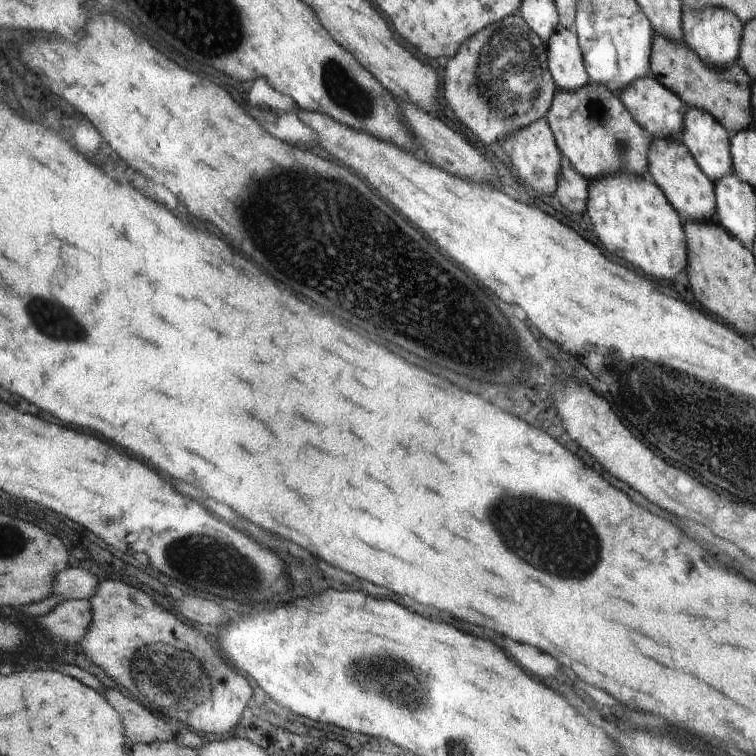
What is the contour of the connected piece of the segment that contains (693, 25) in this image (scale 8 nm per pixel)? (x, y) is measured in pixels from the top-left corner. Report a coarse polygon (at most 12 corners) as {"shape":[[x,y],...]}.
{"shape":[[684,8],[682,40],[714,69],[740,61],[744,24]]}

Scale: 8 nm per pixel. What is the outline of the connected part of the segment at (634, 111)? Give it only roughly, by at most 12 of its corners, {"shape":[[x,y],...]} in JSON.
{"shape":[[644,75],[619,93],[654,139],[681,142],[685,101]]}

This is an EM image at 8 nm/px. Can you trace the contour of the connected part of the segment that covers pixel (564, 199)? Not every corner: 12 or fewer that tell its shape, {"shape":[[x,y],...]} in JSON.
{"shape":[[568,163],[555,192],[572,212],[586,212],[588,180]]}

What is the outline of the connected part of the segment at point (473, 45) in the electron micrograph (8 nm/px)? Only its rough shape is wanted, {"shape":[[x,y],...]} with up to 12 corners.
{"shape":[[521,14],[446,66],[446,105],[484,144],[545,118],[548,45]]}

